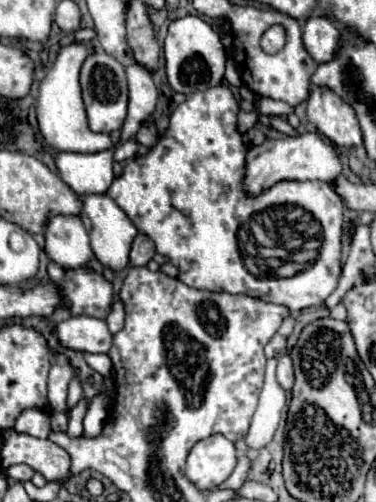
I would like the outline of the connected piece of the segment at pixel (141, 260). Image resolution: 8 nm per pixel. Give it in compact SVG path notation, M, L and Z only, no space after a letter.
M138 233L132 241L132 249L130 249L130 265L132 267L142 267L142 265L148 265L148 261L154 257L156 253L156 247L154 247L154 241L144 235L144 233Z

